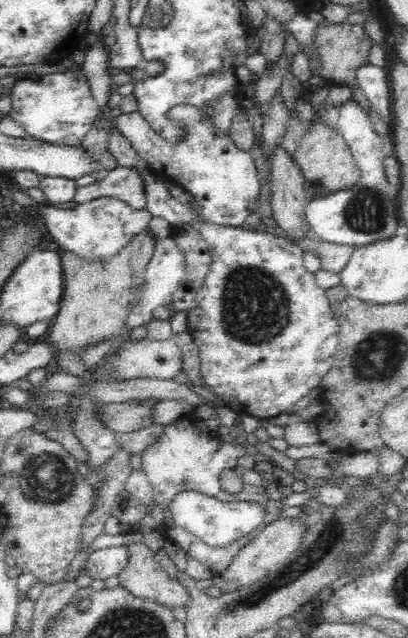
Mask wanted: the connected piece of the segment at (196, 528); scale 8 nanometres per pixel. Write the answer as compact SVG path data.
M191 490L175 495L175 499L169 503L169 511L180 530L192 533L211 547L231 545L263 524L267 515L267 510L261 503L219 501Z

